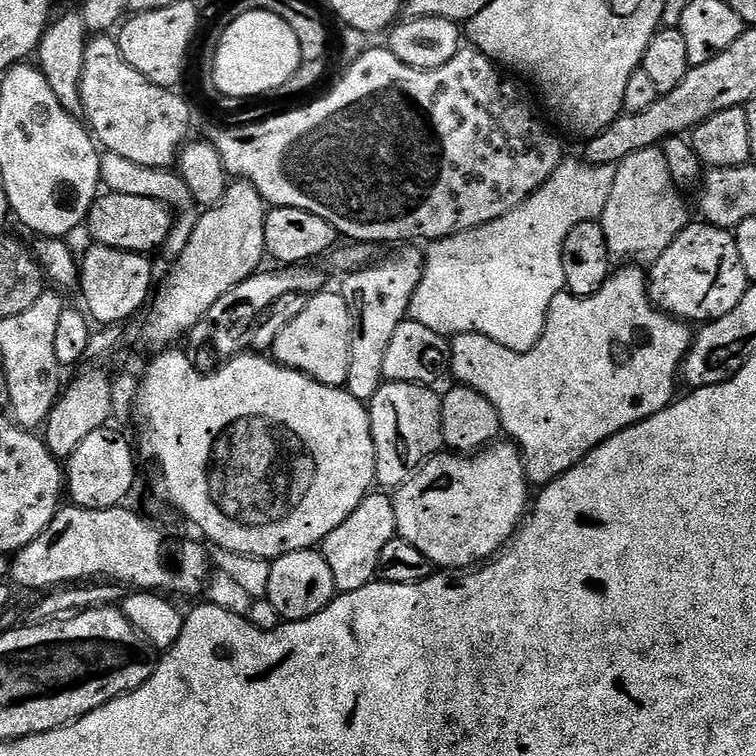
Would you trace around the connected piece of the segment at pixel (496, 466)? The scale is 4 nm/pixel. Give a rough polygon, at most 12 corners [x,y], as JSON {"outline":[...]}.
{"outline":[[511,442],[437,454],[392,496],[440,570],[511,540],[530,485]]}

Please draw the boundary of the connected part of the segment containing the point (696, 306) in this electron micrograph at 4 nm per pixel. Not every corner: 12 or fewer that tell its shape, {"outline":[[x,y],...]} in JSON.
{"outline":[[689,223],[647,269],[678,320],[730,314],[750,287],[736,237]]}

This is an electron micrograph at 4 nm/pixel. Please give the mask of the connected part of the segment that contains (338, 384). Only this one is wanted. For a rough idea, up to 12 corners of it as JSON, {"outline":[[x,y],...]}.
{"outline":[[336,290],[308,296],[271,359],[331,388],[350,374],[352,319]]}

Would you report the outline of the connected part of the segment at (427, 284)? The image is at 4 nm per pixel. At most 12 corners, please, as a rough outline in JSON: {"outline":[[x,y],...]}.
{"outline":[[565,159],[502,218],[427,245],[408,316],[542,338],[566,234],[615,164]]}

